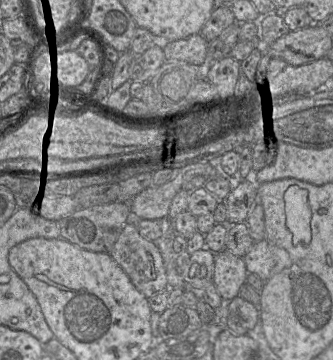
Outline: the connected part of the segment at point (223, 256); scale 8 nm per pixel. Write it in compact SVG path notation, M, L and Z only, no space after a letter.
M226 249L215 254L213 283L224 301L238 296L242 284L246 283L245 262Z

